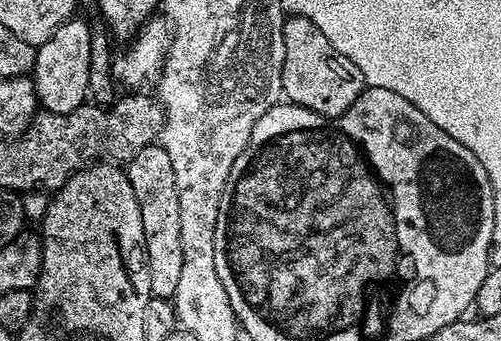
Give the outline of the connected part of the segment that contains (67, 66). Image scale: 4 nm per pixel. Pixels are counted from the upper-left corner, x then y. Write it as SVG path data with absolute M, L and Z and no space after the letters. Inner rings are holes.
M74 16L68 22L62 24L60 28L47 39L42 45L37 47L37 59L31 71L33 86L37 89L37 101L42 107L56 114L66 114L75 112L75 108L86 105L85 93L89 90L91 75L89 65L91 64L91 32L88 21L84 17Z

